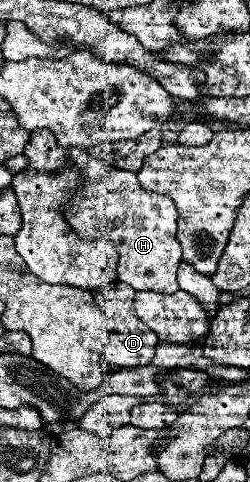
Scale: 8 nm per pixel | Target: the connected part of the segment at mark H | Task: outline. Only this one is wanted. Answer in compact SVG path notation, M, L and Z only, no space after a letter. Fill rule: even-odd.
M46 128L30 132L30 142L24 146L24 154L30 160L28 168L38 172L58 172L66 168L68 158L80 168L84 174L84 186L68 202L66 220L82 238L106 236L116 244L120 254L116 272L118 280L130 284L134 290L154 290L166 294L174 294L178 290L176 270L182 260L182 250L180 242L176 240L178 214L170 198L142 190L134 172L110 168L104 160L90 156L86 150L58 146ZM106 224L116 224L118 228L114 228L110 234L102 234L98 228Z

